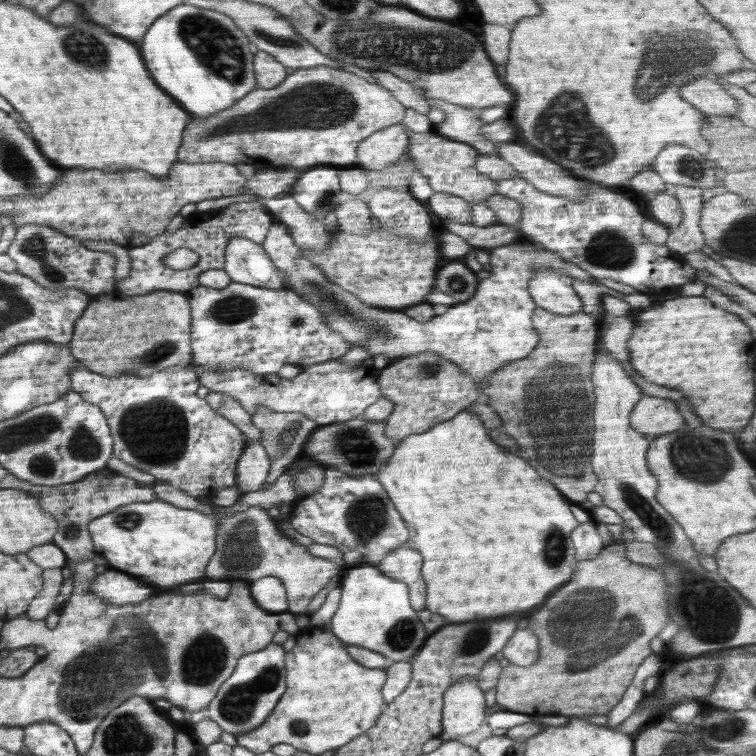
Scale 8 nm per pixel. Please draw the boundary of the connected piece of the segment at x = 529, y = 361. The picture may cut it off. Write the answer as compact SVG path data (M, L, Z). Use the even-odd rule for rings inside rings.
M535 306L532 328L539 334L539 343L526 358L505 364L491 372L479 386L485 404L497 412L503 424L502 430L509 434L520 446L540 478L551 482L571 503L581 504L587 500L598 482L591 466L595 422L595 394L592 394L591 366L595 357L595 345L599 334L598 321L583 311L570 315L558 315Z

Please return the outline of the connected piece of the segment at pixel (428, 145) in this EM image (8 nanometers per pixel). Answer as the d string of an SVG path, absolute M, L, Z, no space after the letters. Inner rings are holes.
M403 127L409 136L404 158L412 164L412 169L416 167L427 178L434 193L452 194L471 204L484 203L487 198L497 194L497 182L485 174L480 174L476 167L473 167L480 154L472 146L438 135L434 130L412 132L408 127Z

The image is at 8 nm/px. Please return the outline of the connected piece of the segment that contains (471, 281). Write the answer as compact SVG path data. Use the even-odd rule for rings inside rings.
M463 260L442 264L437 271L435 288L454 298L456 304L474 296L482 275L477 275Z

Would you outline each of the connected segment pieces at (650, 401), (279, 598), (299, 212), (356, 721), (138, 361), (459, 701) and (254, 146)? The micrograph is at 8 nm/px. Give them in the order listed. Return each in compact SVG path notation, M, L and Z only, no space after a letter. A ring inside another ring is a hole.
M642 394L631 413L631 427L650 438L678 430L684 418L672 400Z
M275 576L249 582L251 595L264 610L271 613L284 613L287 611L287 592L283 582Z
M290 193L262 198L259 203L274 216L274 221L289 228L292 240L300 249L323 251L327 247L331 234L326 230L325 224L303 211Z
M329 630L298 633L295 646L285 656L285 673L287 687L272 714L258 728L236 735L237 744L255 755L282 743L313 755L339 749L372 728L387 707L382 696L386 668L364 668Z
M162 290L144 296L125 296L117 291L95 296L76 319L69 342L80 366L106 376L129 374L147 377L170 367L188 367L191 349L189 296Z
M460 677L458 682L454 682L451 687L448 687L448 690L444 691L441 720L442 728L439 737L443 741L450 741L460 738L460 736L466 736L466 734L472 734L472 732L476 732L479 726L486 722L487 715L484 712L485 706L486 703L484 700L484 691L478 686L477 679L472 677Z
M316 66L291 70L272 89L256 89L232 106L204 117L192 116L183 130L178 161L185 163L221 162L253 164L255 167L292 167L301 171L314 166L354 166L356 149L362 140L380 129L398 124L405 106L378 84L370 84L338 67Z

